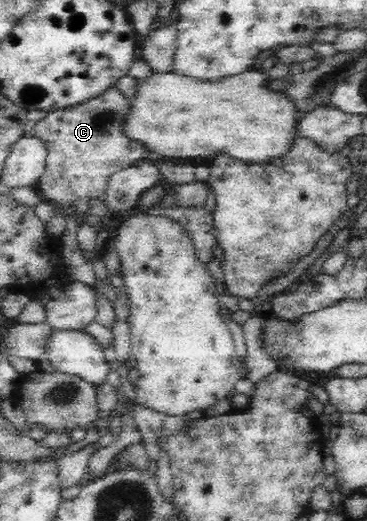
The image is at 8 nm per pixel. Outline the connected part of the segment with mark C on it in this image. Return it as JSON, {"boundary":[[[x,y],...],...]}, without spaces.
{"boundary":[[[116,86],[104,88],[100,93],[90,96],[81,102],[63,107],[52,115],[33,123],[32,130],[47,141],[46,170],[37,180],[37,186],[48,195],[57,209],[63,205],[71,205],[73,211],[87,213],[88,197],[98,197],[103,188],[103,182],[111,172],[144,159],[146,150],[135,148],[131,140],[119,134],[120,118],[126,107],[126,97]]]}

